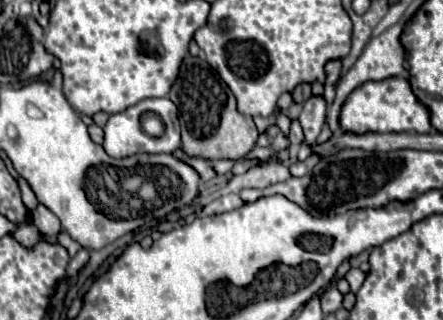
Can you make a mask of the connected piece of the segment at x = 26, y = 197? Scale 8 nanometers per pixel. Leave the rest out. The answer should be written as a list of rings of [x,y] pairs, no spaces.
[[[19,179],[19,187],[21,187],[21,193],[23,193],[23,203],[25,203],[25,207],[33,213],[33,211],[35,211],[35,207],[39,205],[39,203],[37,203],[35,193],[31,191],[31,187],[27,185],[27,181],[25,181],[25,179]]]

